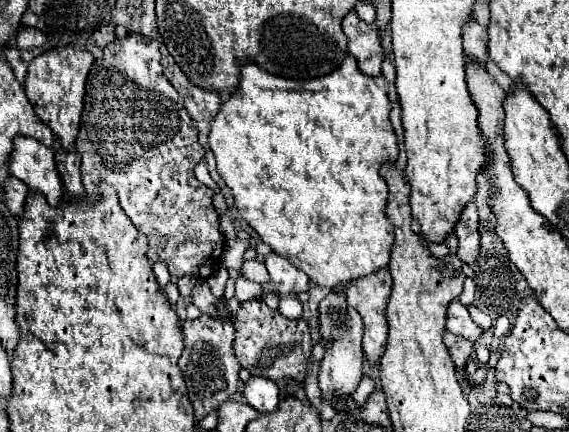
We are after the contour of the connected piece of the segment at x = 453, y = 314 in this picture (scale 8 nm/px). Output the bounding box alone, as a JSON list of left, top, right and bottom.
[447,298,483,342]

